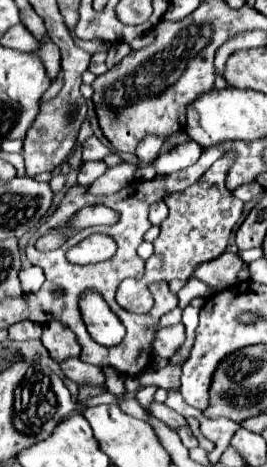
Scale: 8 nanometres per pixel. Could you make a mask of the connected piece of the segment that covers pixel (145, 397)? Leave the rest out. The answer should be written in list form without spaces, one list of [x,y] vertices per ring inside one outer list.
[[[145,387],[145,389],[141,389],[137,395],[135,395],[135,399],[139,401],[139,405],[149,413],[149,405],[153,403],[153,393],[157,391],[157,387]]]

